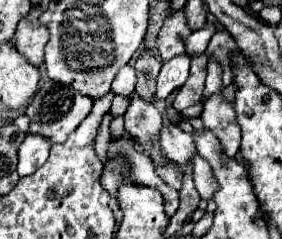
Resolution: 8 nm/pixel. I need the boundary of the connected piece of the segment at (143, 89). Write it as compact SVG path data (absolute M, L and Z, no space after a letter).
M144 50L140 54L140 58L136 60L136 92L142 96L142 100L146 102L156 102L154 98L154 88L156 88L156 76L162 68L162 62L156 58L156 54L152 50Z

